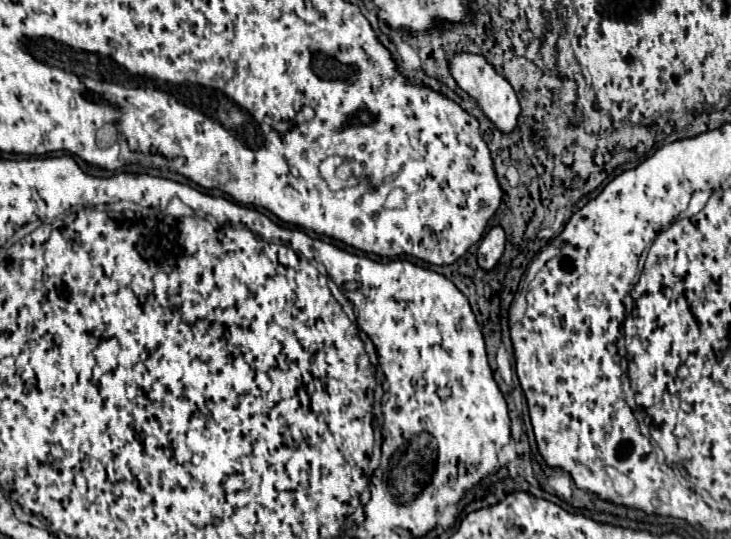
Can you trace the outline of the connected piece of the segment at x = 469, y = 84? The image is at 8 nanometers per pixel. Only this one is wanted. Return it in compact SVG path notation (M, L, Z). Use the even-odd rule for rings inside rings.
M458 53L458 55L454 55L454 59L450 59L450 71L452 71L452 77L456 79L458 87L462 91L466 91L482 107L484 115L492 121L492 125L502 135L512 135L516 131L518 115L520 115L520 105L518 105L516 93L510 87L510 83L506 83L506 79L502 79L494 71L494 67L490 67L490 63L486 63L486 59L482 55Z

